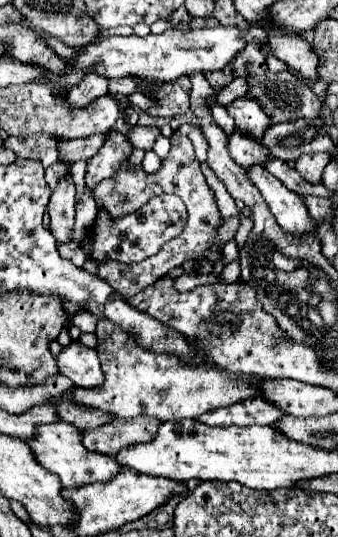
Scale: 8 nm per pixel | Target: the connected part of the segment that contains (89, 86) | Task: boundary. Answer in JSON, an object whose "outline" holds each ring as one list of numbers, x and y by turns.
{"outline":[[92,70,92,72,84,74,84,78,80,80,78,86,70,88,68,100,70,100,70,104,74,104,74,106,86,106,86,104,90,104,94,98,104,96,104,94,108,94,108,80]]}

